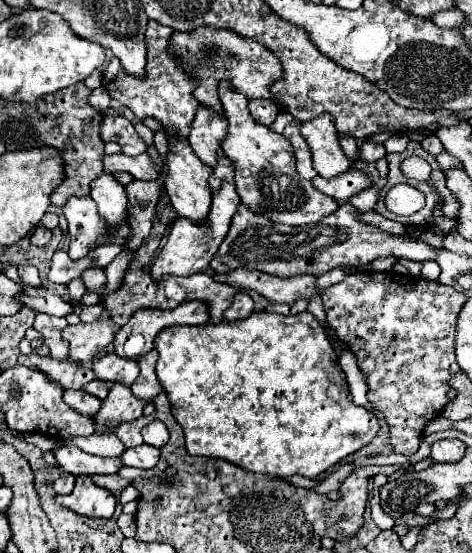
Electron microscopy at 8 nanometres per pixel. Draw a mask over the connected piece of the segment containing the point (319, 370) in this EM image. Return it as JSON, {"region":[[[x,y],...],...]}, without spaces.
{"region":[[[252,313],[244,321],[236,323],[218,323],[218,325],[174,325],[164,329],[156,341],[154,347],[158,349],[158,363],[156,363],[156,375],[158,381],[164,387],[164,393],[168,395],[168,401],[172,405],[172,415],[176,421],[182,425],[184,435],[186,435],[186,449],[190,455],[206,455],[206,457],[216,457],[216,459],[226,459],[234,465],[240,465],[242,469],[248,469],[252,473],[268,473],[268,475],[278,475],[278,477],[292,477],[292,475],[302,475],[302,477],[320,477],[326,473],[330,467],[340,463],[344,457],[360,451],[366,447],[380,429],[378,417],[372,415],[372,411],[358,407],[352,403],[346,373],[338,365],[336,353],[330,345],[330,339],[324,335],[320,323],[310,315],[310,313],[298,313],[298,315],[276,315],[276,313]]]}

